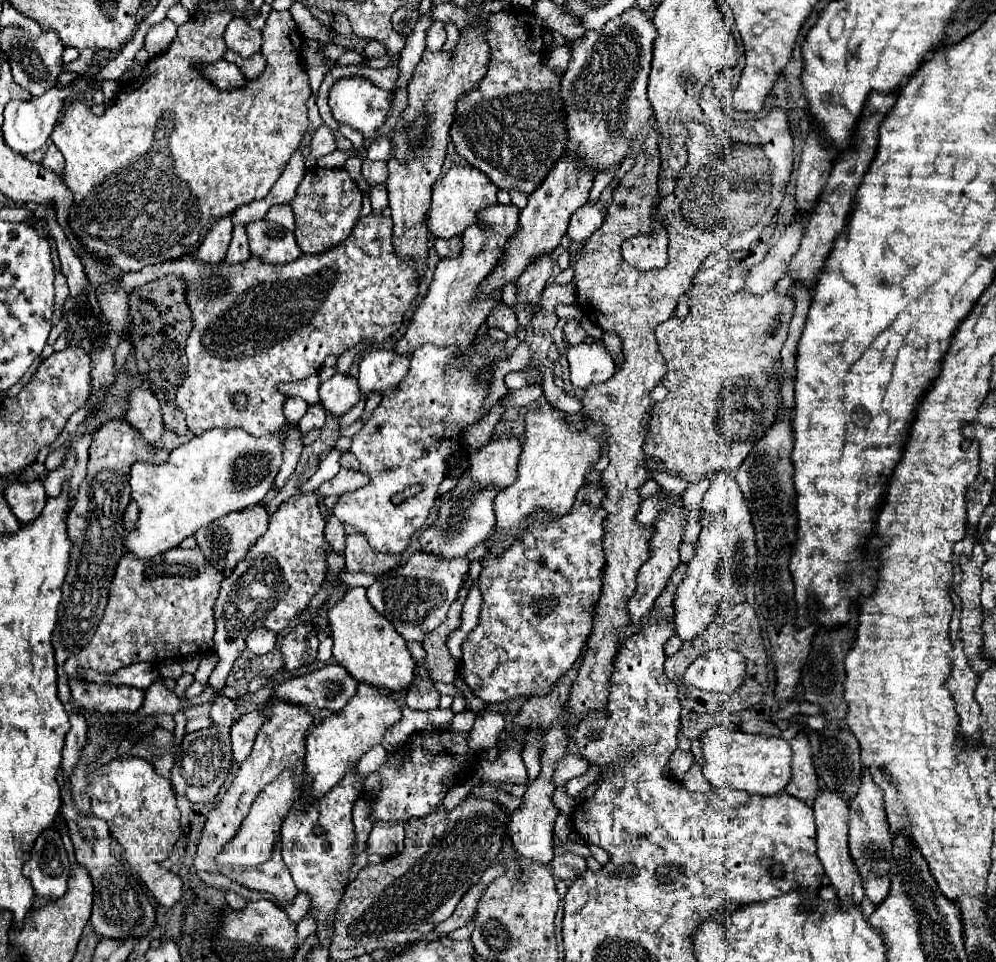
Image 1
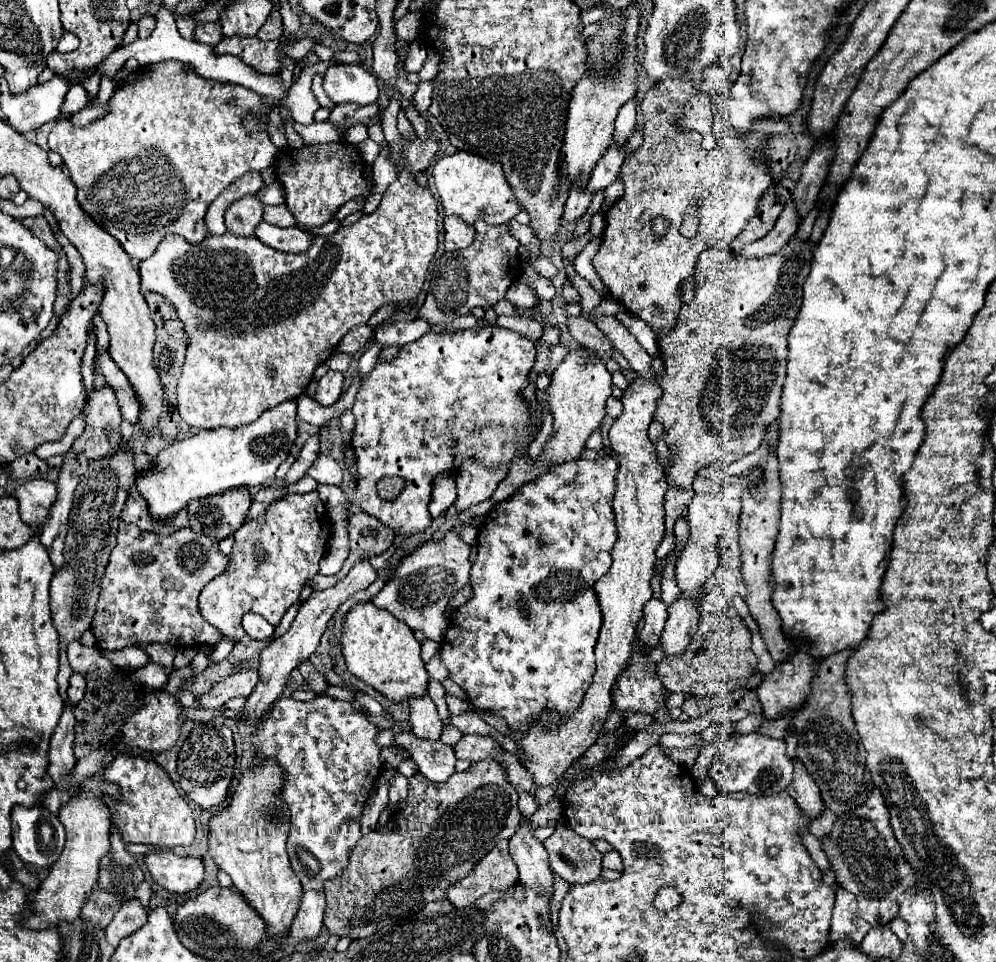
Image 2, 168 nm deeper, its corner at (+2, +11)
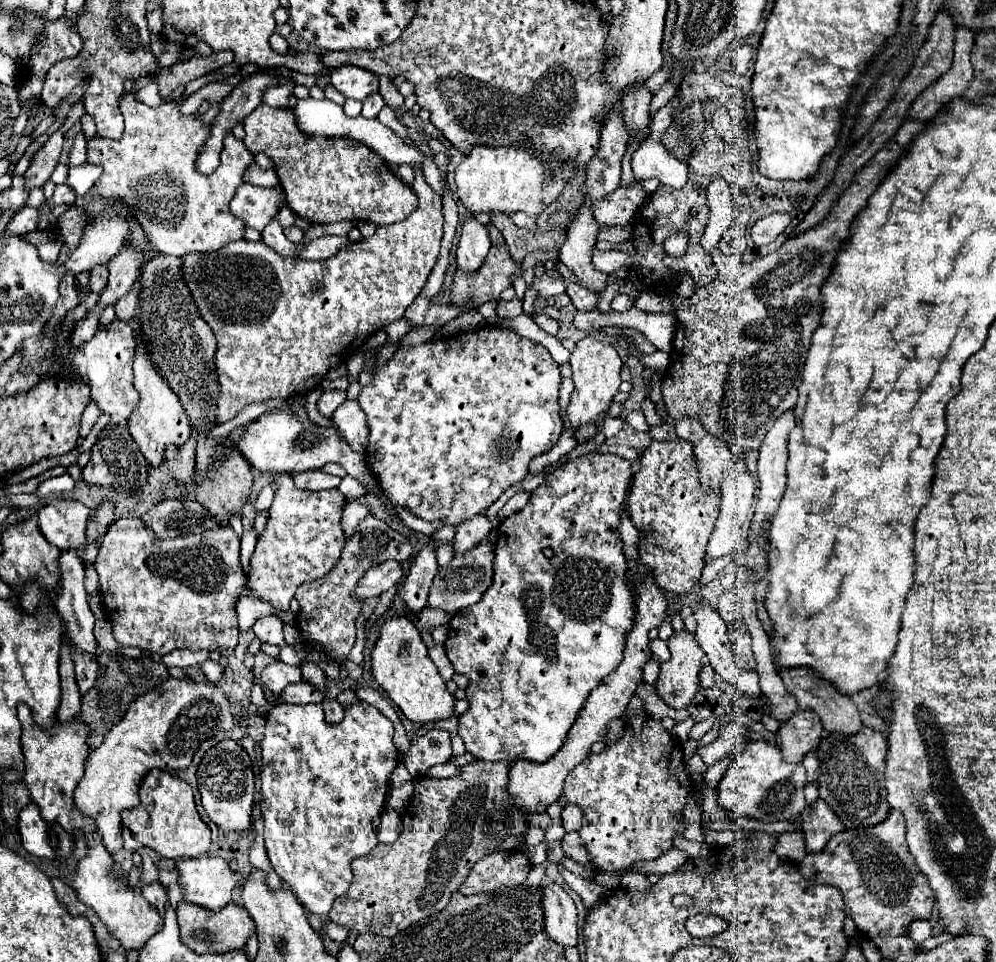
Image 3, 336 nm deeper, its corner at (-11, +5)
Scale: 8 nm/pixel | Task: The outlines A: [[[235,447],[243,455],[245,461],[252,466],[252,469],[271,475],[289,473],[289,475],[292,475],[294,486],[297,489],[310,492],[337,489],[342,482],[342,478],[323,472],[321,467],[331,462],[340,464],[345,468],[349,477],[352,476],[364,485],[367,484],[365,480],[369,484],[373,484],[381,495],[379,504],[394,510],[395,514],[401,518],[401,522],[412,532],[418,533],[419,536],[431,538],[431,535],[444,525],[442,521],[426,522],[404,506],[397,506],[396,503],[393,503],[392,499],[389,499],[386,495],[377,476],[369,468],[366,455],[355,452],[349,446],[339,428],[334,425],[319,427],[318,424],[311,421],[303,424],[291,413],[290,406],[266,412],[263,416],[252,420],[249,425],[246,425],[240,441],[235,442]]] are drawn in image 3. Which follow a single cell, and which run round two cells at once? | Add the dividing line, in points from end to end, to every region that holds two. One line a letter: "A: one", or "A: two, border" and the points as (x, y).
A: two, border (320, 469), (309, 469), (291, 474)

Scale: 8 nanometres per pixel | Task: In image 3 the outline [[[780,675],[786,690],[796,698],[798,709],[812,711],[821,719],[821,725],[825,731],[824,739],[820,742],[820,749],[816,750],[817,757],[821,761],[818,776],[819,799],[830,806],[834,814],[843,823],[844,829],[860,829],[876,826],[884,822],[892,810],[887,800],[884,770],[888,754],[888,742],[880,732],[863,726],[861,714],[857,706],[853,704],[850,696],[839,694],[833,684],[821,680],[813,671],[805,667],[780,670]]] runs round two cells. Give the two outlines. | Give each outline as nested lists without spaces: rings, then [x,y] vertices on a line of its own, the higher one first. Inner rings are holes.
[[[805,667],[780,670],[786,690],[796,698],[798,709],[812,711],[821,719],[825,733],[855,735],[862,733],[863,720],[857,706],[850,696],[839,694],[833,684],[821,680],[813,671]]]
[[[869,727],[862,728],[862,733],[855,735],[825,733],[824,739],[820,742],[820,749],[816,750],[821,766],[819,767],[820,776],[815,783],[818,785],[819,799],[830,806],[830,809],[843,823],[844,829],[873,827],[884,822],[889,816],[892,808],[887,800],[884,777],[888,750],[886,738]]]

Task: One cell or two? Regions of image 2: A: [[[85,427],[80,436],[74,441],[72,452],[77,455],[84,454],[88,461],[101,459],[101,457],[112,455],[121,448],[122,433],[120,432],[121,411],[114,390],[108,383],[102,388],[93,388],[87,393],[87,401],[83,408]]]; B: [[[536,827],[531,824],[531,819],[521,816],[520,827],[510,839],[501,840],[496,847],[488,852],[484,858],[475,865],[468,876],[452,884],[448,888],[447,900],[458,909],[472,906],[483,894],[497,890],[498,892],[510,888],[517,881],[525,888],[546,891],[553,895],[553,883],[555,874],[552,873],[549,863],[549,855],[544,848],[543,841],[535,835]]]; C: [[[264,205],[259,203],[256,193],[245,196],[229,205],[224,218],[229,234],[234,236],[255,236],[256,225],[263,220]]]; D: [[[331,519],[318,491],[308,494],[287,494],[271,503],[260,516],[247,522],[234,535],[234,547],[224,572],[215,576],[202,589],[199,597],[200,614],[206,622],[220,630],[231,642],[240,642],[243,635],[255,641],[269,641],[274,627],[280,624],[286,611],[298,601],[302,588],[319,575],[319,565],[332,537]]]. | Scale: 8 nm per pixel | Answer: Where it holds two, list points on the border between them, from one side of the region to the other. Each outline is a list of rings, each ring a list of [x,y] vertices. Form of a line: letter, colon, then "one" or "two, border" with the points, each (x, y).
A: one
B: two, border (509, 839), (509, 855), (516, 866), (519, 880)
C: one
D: two, border (274, 626), (258, 612), (248, 612), (241, 619), (244, 633)

